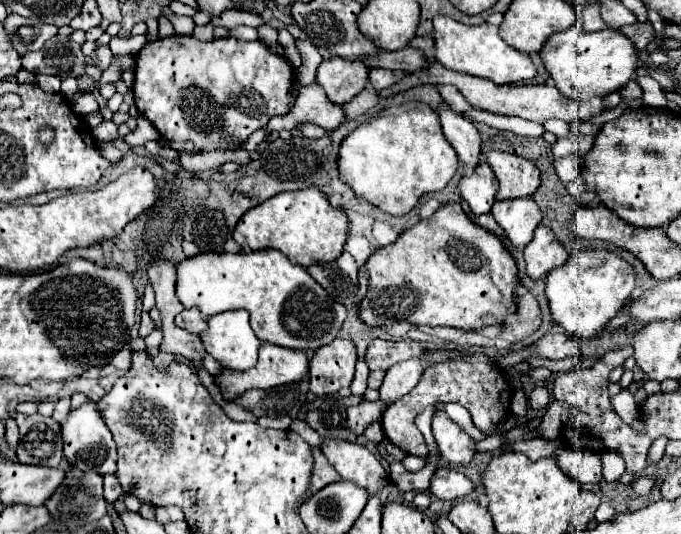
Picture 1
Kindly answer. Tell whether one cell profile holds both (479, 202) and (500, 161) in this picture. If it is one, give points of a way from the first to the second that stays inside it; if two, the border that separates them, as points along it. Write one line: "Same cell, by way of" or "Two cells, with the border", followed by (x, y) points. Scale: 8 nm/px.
Two cells, with the border (484, 154), (499, 182), (495, 201)

